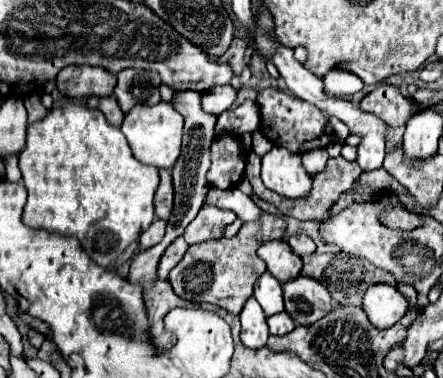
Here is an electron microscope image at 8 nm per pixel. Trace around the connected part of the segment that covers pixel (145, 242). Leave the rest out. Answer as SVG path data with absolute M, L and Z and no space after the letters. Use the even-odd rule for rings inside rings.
M155 219L151 223L151 227L141 233L141 237L139 237L139 249L149 249L149 247L157 245L163 235L165 235L165 221Z

